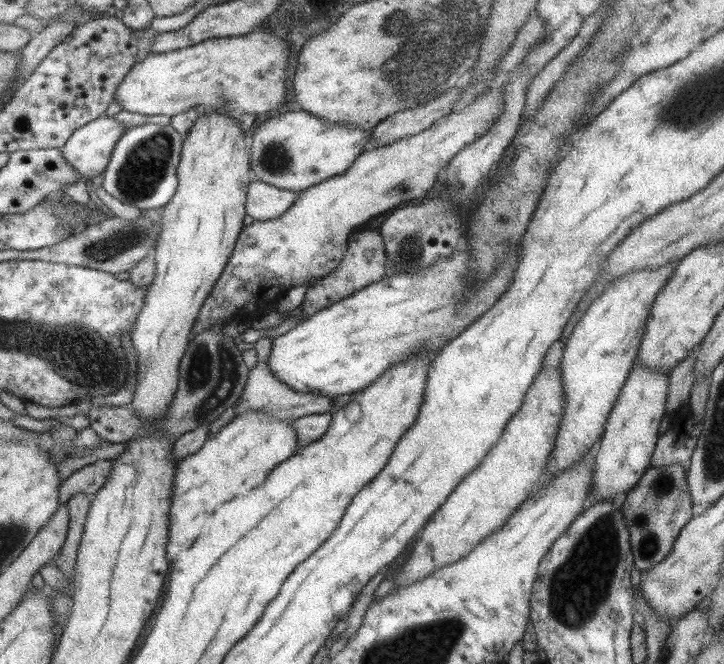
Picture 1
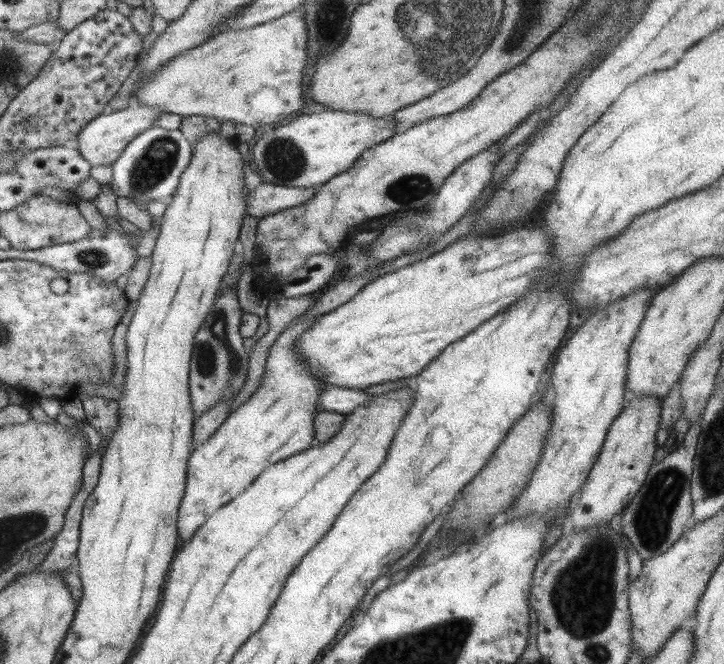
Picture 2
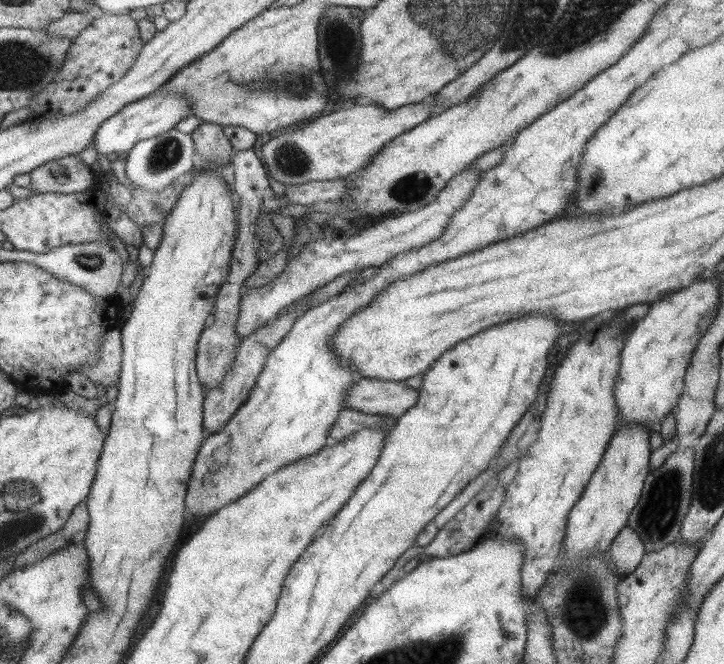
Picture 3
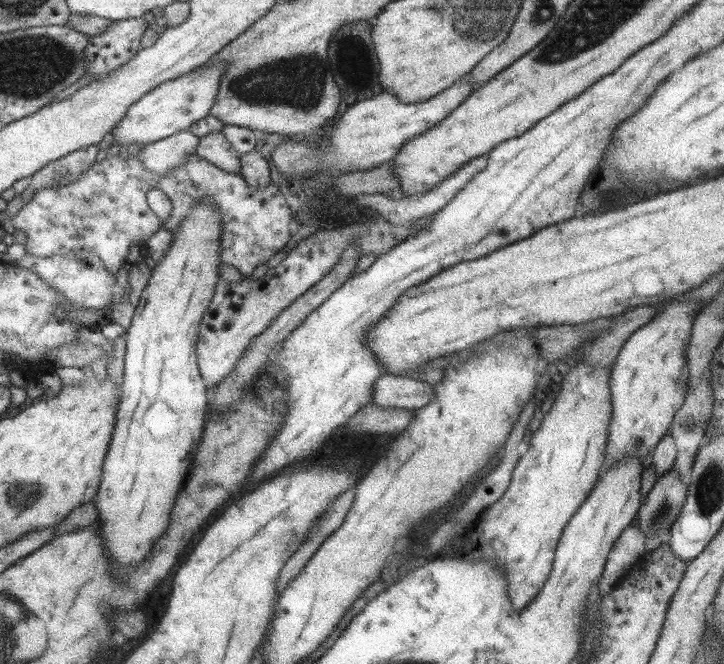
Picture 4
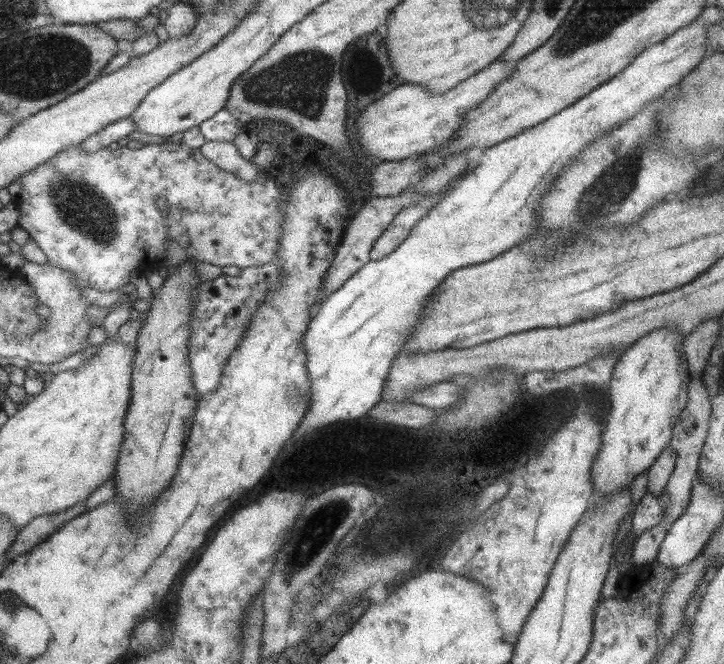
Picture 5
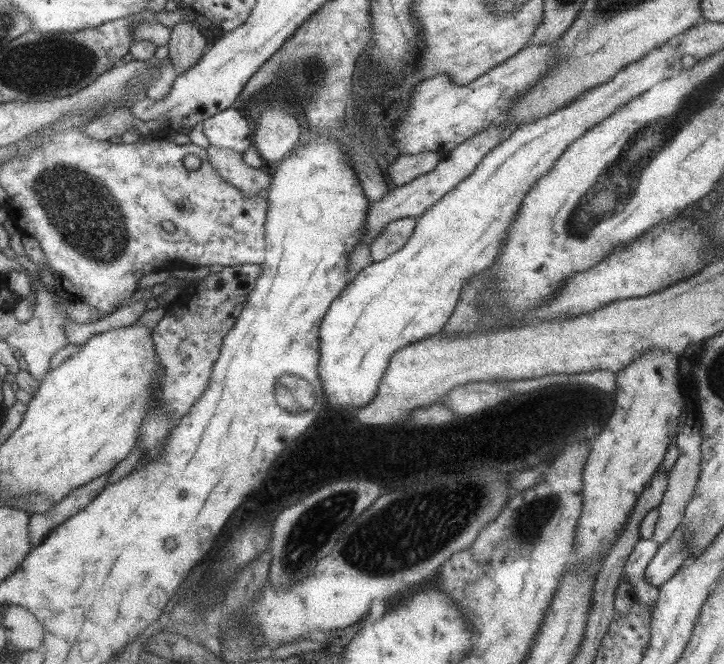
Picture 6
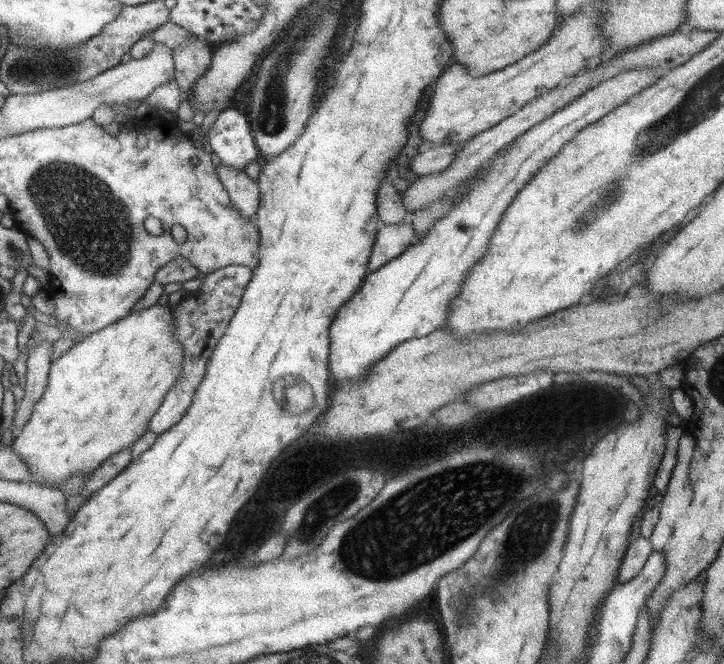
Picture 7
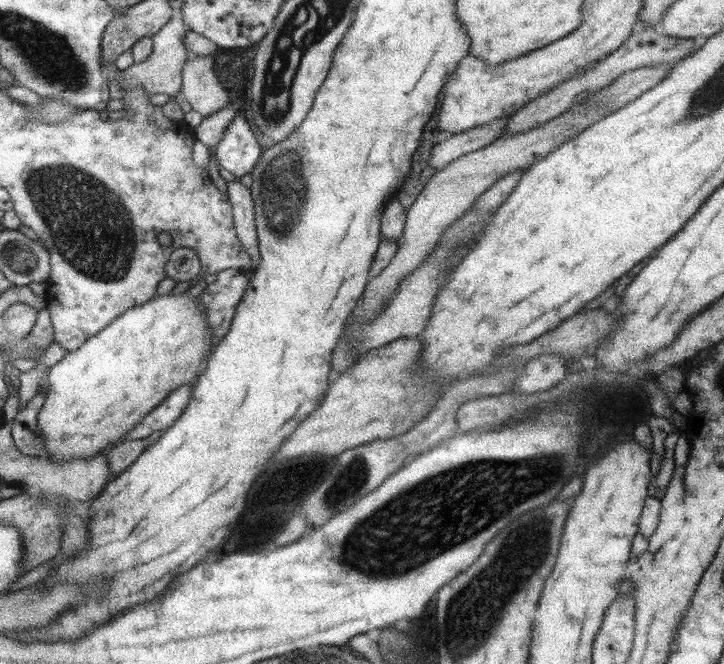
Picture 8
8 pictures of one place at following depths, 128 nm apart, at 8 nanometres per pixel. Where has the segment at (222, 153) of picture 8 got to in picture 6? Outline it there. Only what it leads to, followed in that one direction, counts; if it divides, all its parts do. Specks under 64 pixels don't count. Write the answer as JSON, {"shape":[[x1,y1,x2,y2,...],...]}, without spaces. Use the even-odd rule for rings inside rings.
{"shape":[[234,106,203,121,203,133,212,146,228,148,241,155,253,144,250,122]]}

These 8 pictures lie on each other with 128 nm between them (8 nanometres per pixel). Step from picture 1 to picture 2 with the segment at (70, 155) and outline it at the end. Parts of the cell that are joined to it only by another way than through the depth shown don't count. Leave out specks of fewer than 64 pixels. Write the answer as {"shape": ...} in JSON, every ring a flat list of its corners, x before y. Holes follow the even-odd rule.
{"shape":[[131,96,127,108,102,112,82,128,77,135,78,151,86,161,90,162,91,167,98,167,100,164,112,164,128,146,128,142,132,138,136,138,140,132,152,128,162,113,162,109,140,105,138,99]]}

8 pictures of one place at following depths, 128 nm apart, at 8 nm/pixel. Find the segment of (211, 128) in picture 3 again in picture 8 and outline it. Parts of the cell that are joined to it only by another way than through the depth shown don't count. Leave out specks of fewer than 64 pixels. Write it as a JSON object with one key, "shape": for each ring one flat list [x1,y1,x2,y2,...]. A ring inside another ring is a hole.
{"shape":[[238,179,228,184,228,201,233,209,234,226,239,242,245,252,252,258,255,270,260,264,259,241,255,225,255,207,251,191,243,186]]}

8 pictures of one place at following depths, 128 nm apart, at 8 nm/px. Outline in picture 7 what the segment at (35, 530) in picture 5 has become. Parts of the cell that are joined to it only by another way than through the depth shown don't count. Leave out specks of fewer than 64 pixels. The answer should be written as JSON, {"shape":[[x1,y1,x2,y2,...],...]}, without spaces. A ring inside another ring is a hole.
{"shape":[[132,447,112,455,92,472,84,490,77,496,66,495,66,511,76,511,90,495,100,490,108,481,118,476,132,461]]}

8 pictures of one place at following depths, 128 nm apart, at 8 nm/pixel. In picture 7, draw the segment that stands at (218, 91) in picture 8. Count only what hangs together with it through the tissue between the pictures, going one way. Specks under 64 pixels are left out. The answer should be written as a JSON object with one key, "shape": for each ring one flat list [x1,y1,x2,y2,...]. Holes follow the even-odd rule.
{"shape":[[198,37,188,44,172,49,174,57,174,76,184,98,194,92,194,82,208,70,212,64,212,50,208,43]]}

